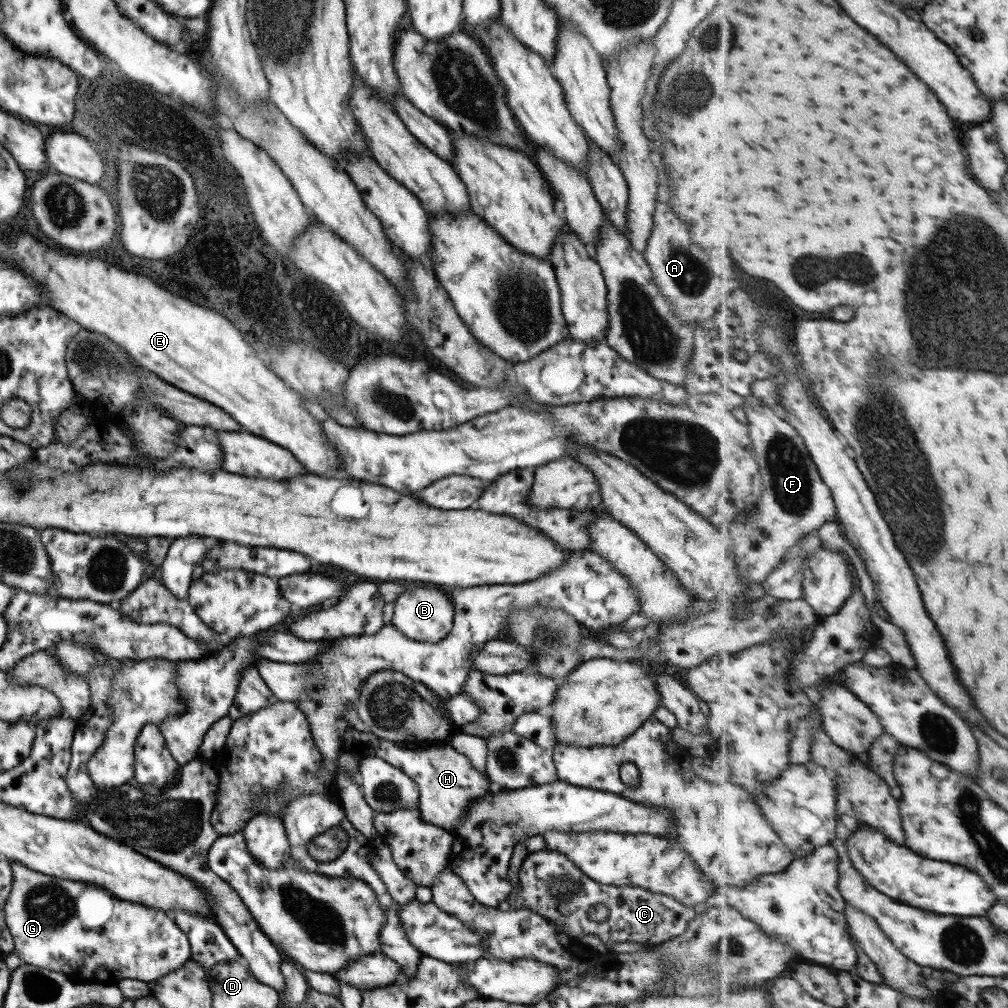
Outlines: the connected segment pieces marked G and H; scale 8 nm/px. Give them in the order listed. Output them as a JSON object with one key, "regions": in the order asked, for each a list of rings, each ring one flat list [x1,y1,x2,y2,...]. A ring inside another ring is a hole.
{"regions":[[[9,861,13,872,12,890,5,902,5,922,15,950,23,964,76,977,78,980,117,984,124,979,150,982,181,968,191,959,191,945,186,934,158,908,119,900,108,889,48,876,20,862]],[[348,726,348,730,342,734,342,749,366,758,377,756,386,760,392,766,404,771,419,786,420,812,426,824,434,824,447,831,456,828,464,814,468,812,470,804,474,800,480,800,488,794,495,794,500,790,492,784,491,780,472,765,470,758,458,752,452,745,439,743,436,746,422,744,418,750,416,746,402,746,384,739,379,739,375,734,358,732,354,727]]]}

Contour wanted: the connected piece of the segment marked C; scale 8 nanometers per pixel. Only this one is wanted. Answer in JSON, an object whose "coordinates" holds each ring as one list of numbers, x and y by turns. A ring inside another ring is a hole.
{"coordinates":[[548,849,529,853,522,866,520,866,520,888,518,892,511,892,506,898,506,904,513,906,523,906,528,910,536,912,544,919,550,920,551,923,561,924,564,933,575,940,584,939,584,937,596,936,603,942,632,942,648,944,648,946,659,946,661,943,666,943,672,938,681,936,690,920,693,920,698,915,698,910,692,907,684,906,678,903,672,896,656,894,642,887,607,885,596,882,588,878,578,868,567,855,563,855,558,851,549,851],[597,905,606,906,609,911,608,919,603,922,592,921,589,917,589,911]]}

